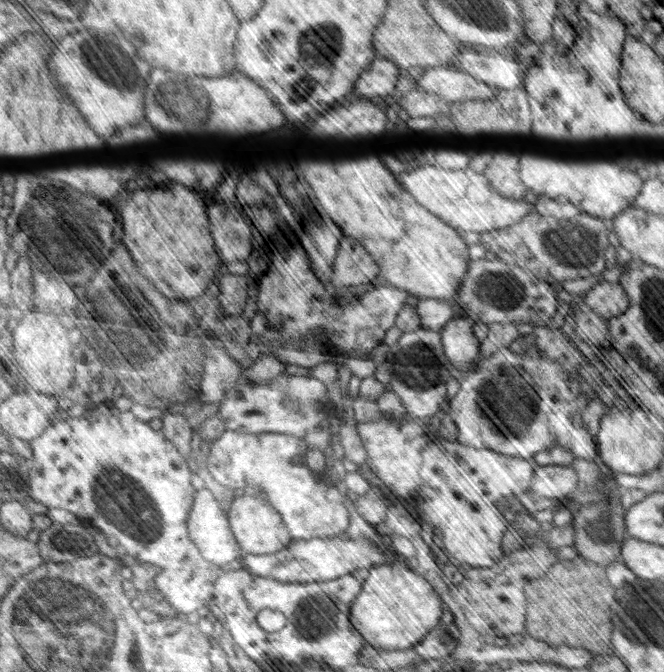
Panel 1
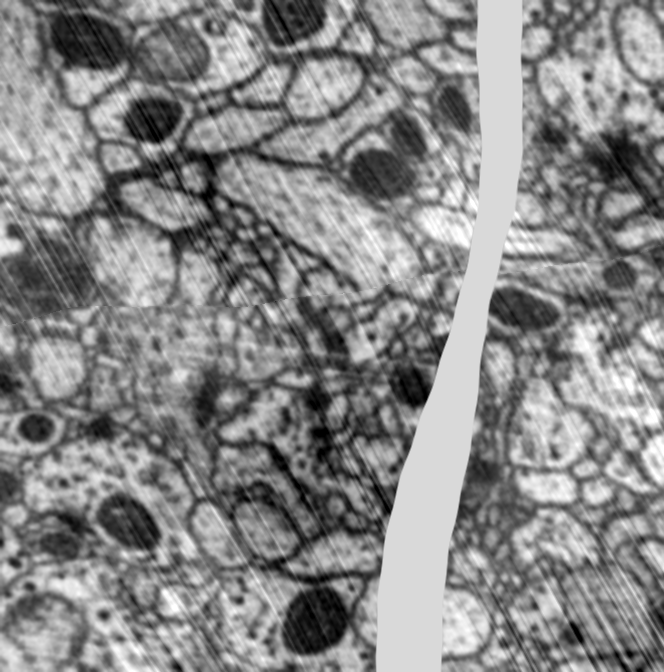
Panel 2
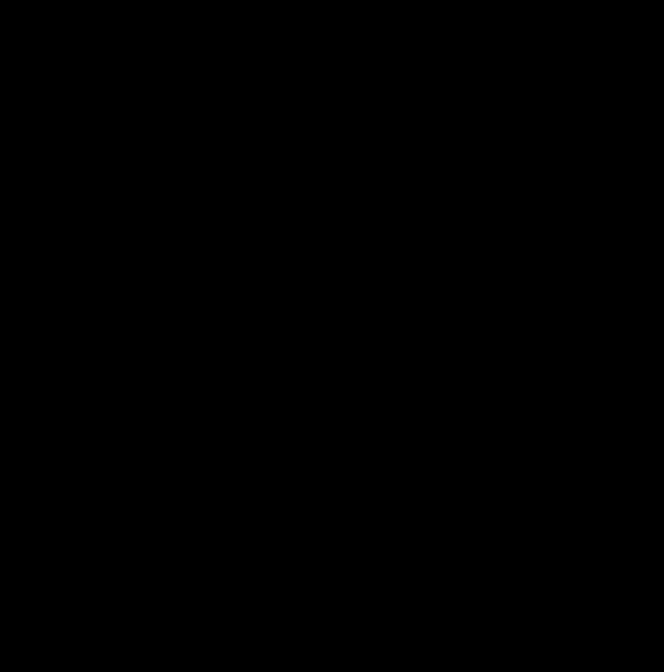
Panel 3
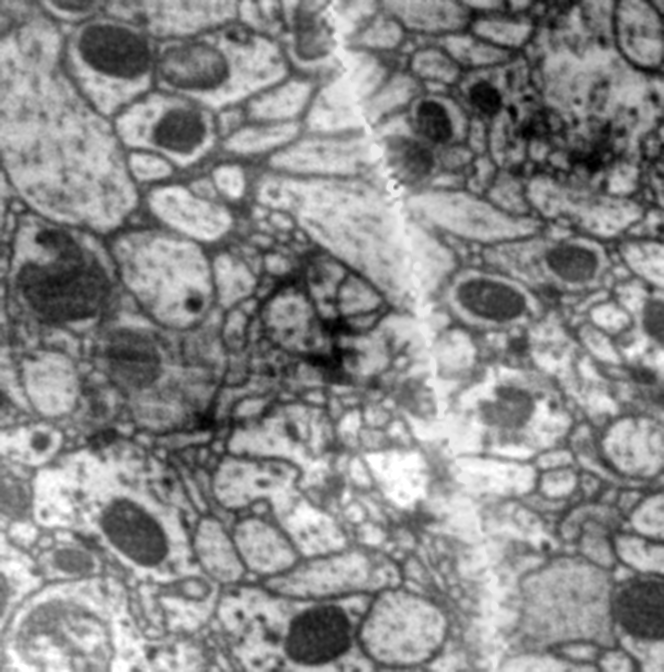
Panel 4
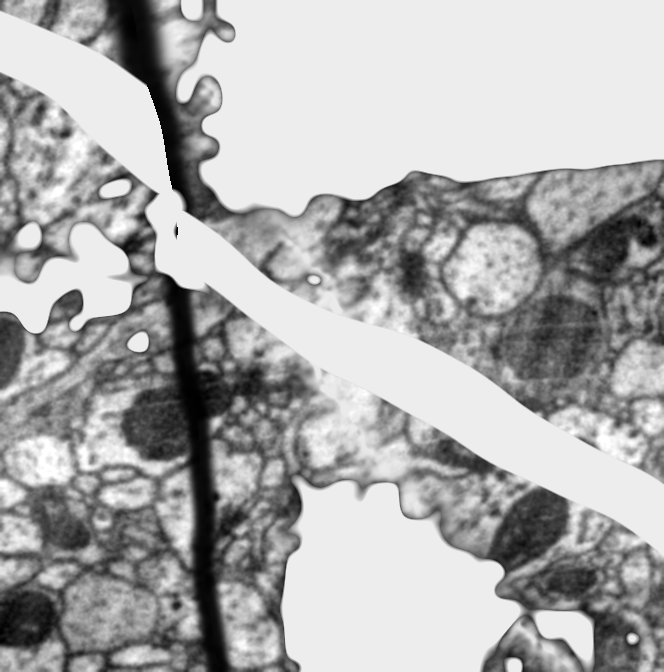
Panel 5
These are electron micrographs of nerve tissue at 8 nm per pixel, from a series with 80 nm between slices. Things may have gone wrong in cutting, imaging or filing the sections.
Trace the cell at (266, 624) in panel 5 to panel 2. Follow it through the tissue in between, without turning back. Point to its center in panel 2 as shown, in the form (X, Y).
(453, 622)

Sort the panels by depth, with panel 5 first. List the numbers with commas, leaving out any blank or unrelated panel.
5, 1, 4, 2

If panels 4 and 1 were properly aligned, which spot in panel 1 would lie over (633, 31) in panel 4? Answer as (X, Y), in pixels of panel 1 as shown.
(635, 76)

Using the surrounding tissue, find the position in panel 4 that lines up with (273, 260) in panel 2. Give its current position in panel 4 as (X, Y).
(309, 271)

